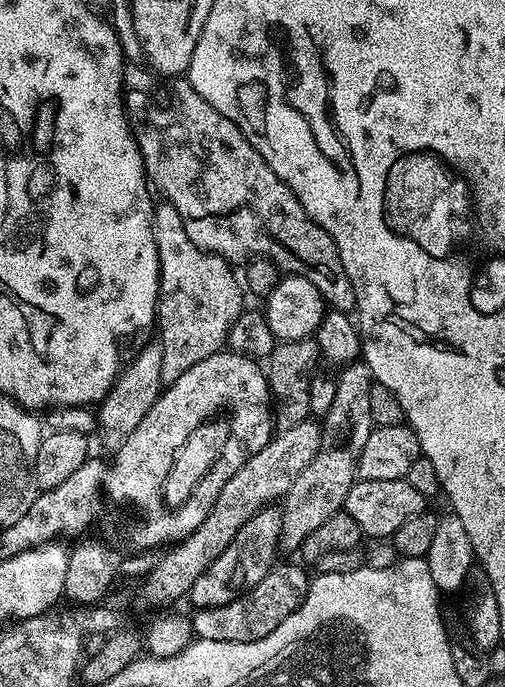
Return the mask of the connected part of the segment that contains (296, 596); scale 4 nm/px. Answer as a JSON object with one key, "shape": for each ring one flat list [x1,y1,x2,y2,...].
{"shape":[[277,563,266,574,266,578,258,582,258,586,234,598,234,602,195,609,190,616,193,637,210,642,258,642,258,638,266,638,266,634,278,630,278,626,282,626,282,622,286,622,286,618,298,610,308,593,309,573,304,573,305,569,296,564]]}

